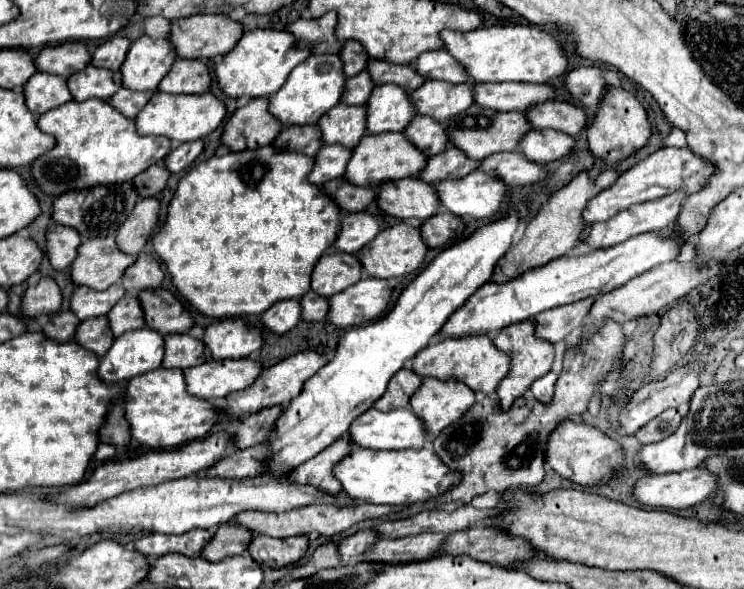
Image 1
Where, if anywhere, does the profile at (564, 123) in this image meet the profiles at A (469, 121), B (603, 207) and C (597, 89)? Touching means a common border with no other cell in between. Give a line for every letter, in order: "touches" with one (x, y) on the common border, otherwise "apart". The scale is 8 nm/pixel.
A: touches (528, 120)
B: apart
C: touches (578, 103)

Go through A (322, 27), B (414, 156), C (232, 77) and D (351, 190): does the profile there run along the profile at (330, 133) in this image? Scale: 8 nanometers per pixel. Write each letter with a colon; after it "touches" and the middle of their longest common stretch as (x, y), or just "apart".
A: apart
B: touches (359, 141)
C: apart
D: apart

